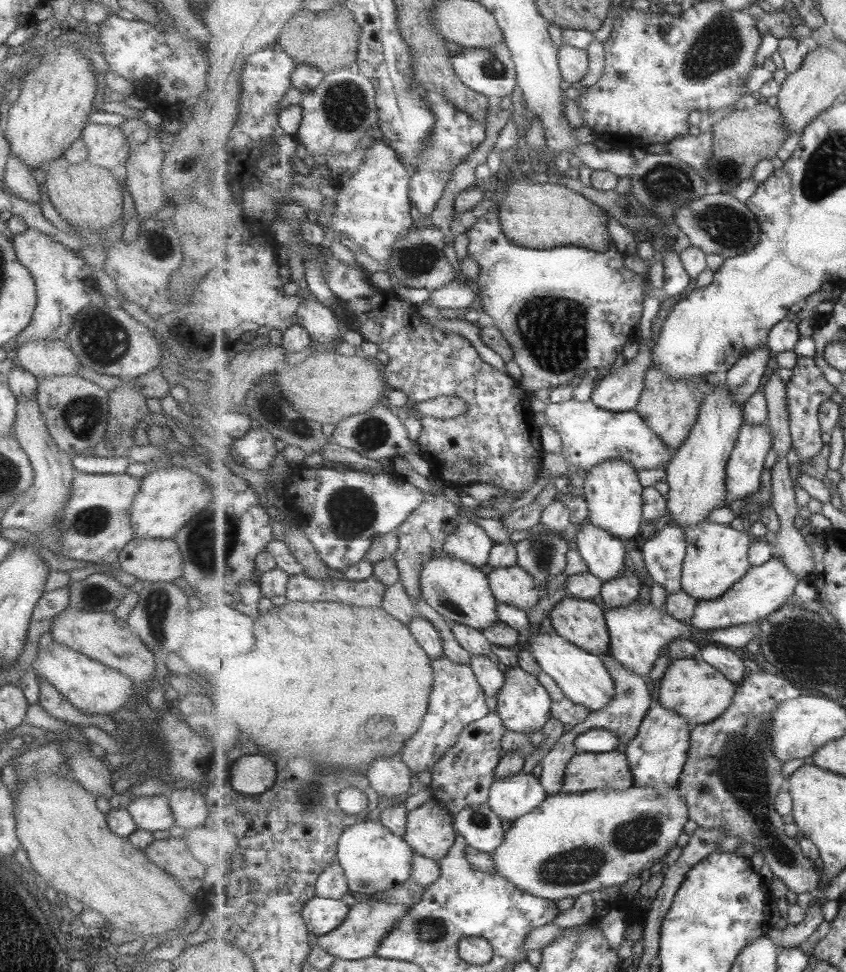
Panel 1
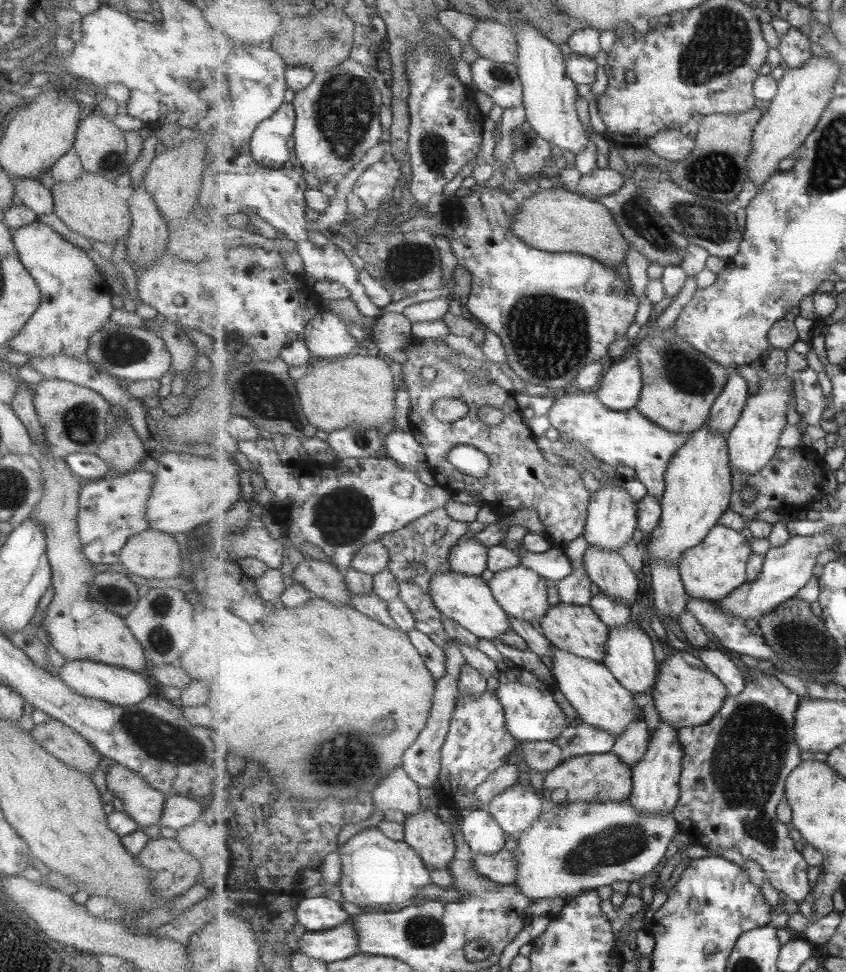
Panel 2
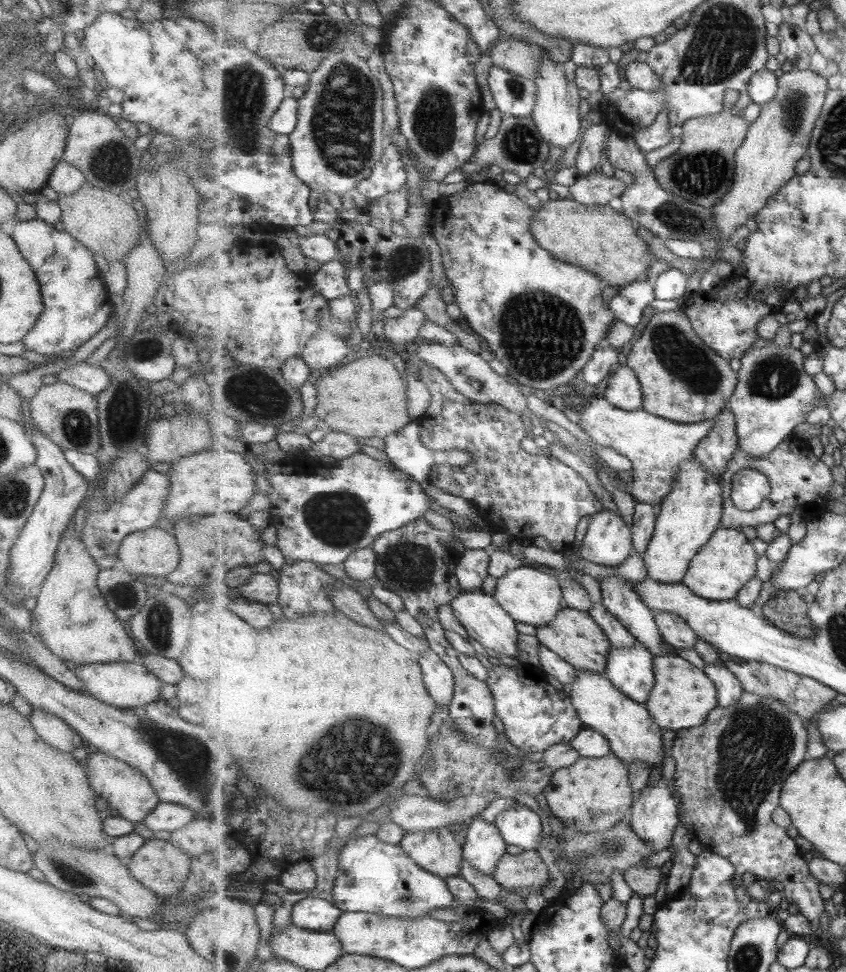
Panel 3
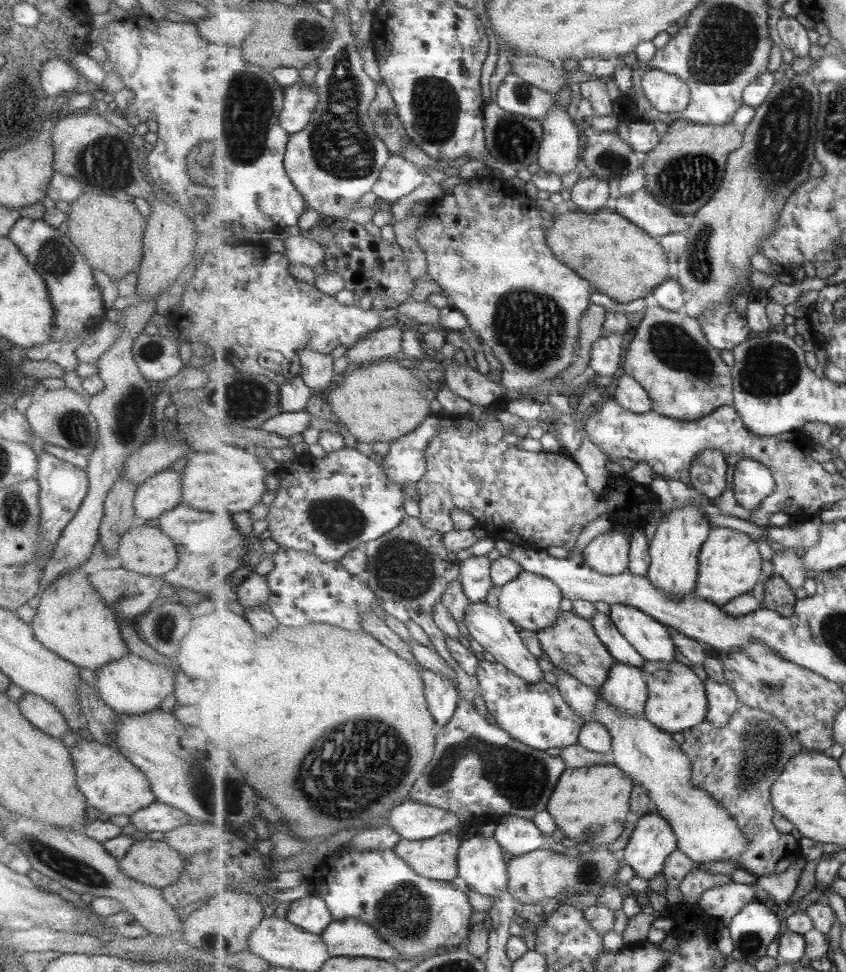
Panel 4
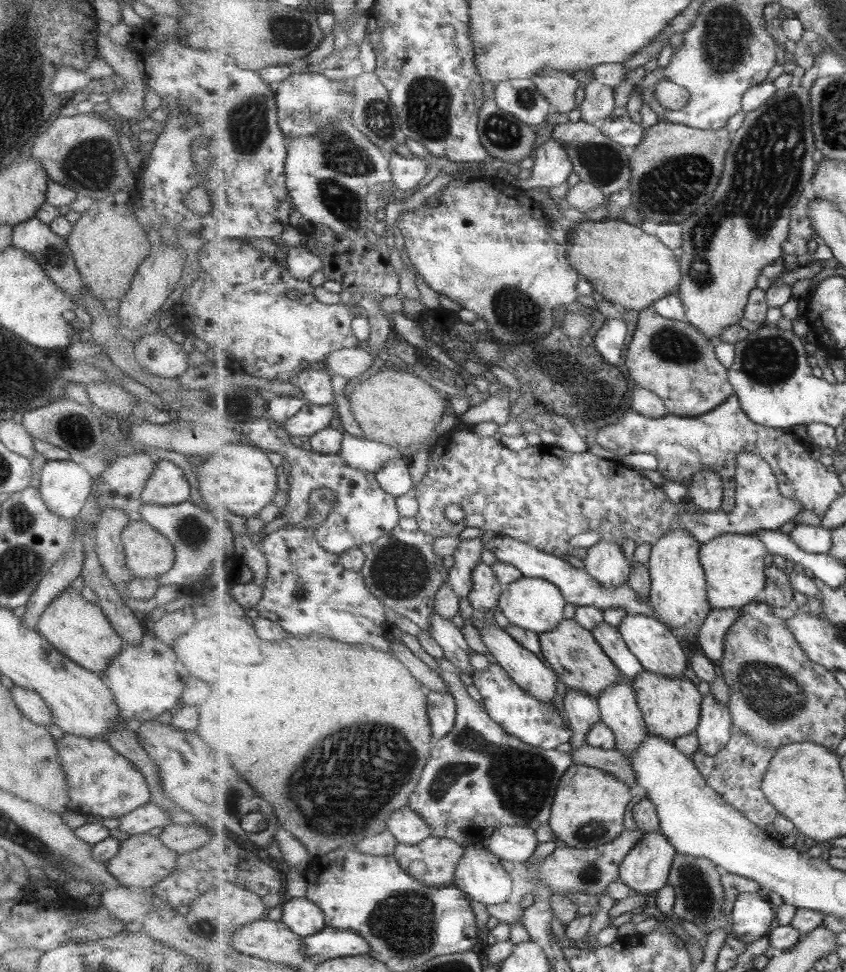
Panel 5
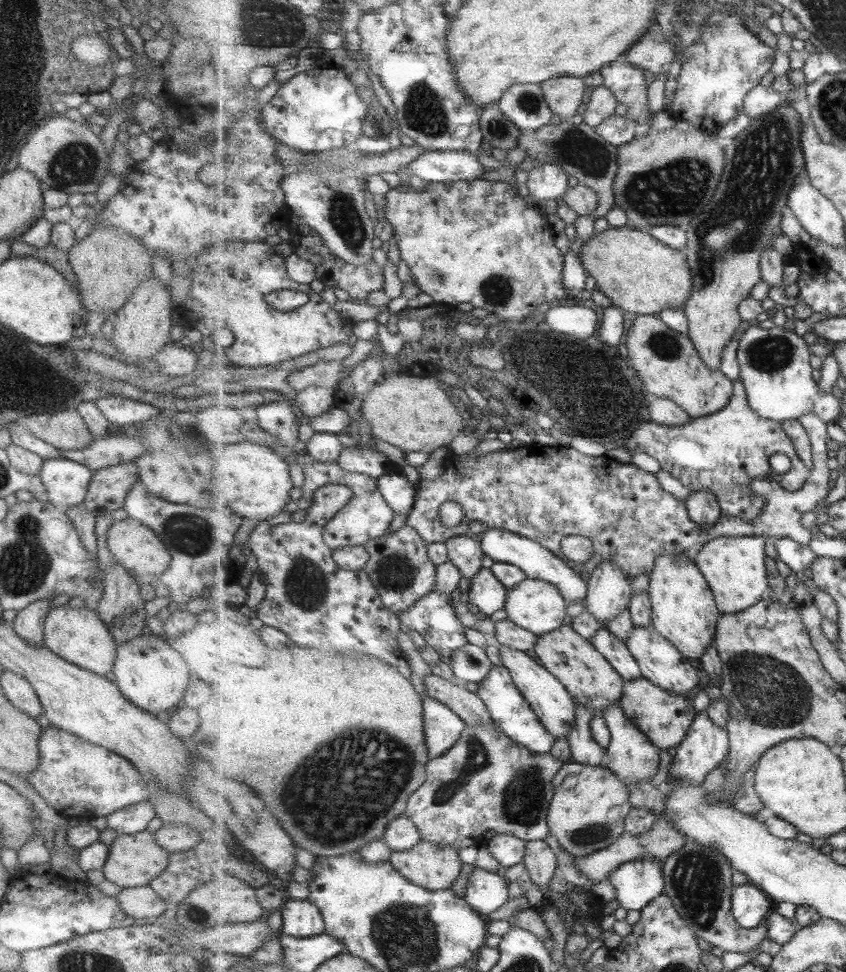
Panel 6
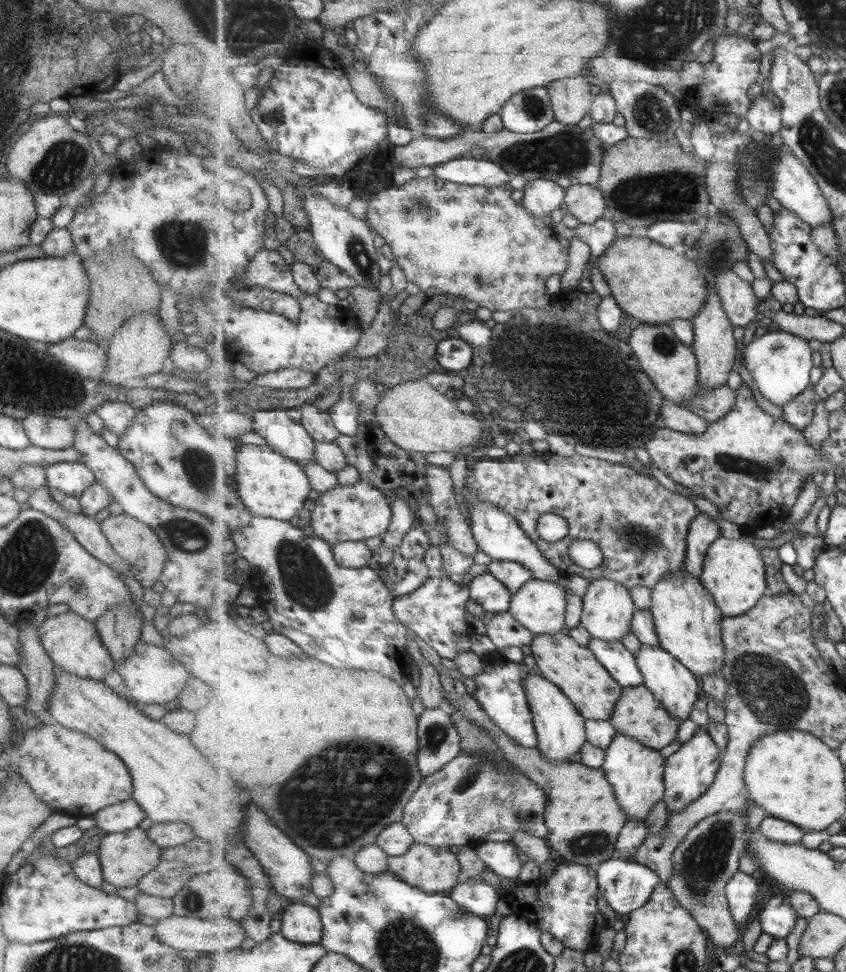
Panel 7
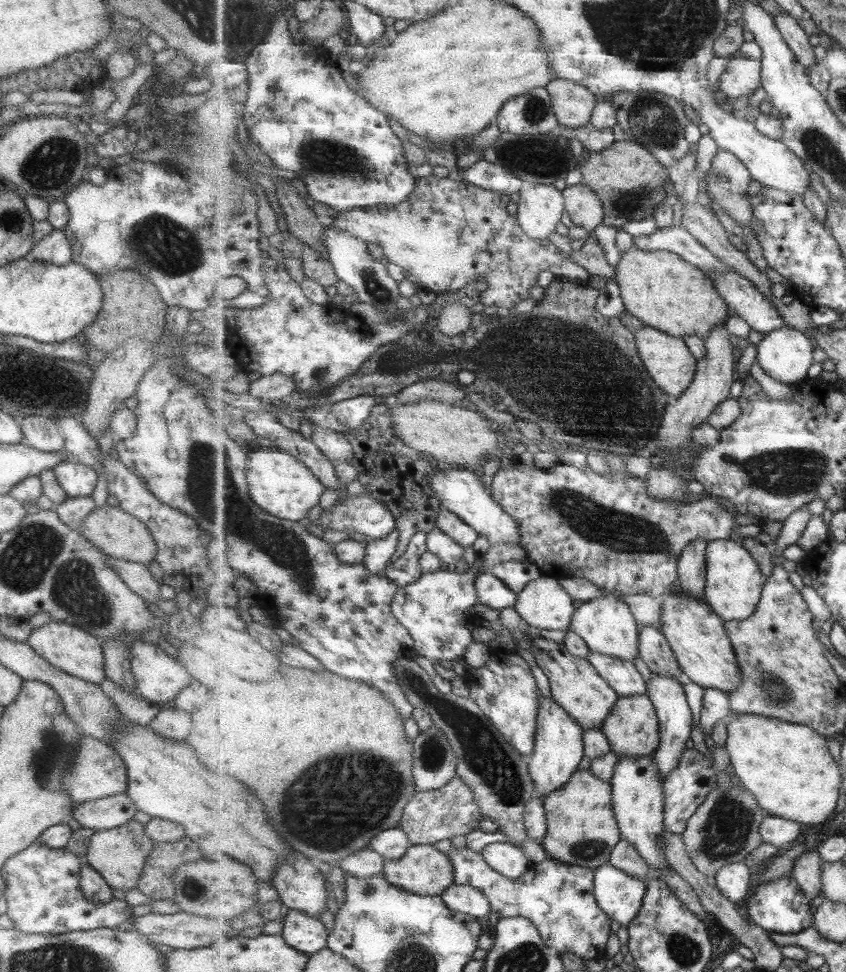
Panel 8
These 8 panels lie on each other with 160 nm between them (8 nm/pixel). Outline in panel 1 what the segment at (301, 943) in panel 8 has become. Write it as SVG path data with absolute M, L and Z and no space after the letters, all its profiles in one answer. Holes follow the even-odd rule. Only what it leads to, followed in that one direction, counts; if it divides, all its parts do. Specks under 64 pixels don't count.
M316 896L307 902L302 913L310 932L321 937L342 926L350 913L350 907L341 900Z

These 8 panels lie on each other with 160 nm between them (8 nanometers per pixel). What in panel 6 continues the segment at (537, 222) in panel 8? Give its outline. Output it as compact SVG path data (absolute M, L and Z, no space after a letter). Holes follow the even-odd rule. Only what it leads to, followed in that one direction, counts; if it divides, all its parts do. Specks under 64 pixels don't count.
M535 166L528 174L526 186L529 188L529 199L535 204L540 205L544 200L563 198L570 189L569 174L560 166Z

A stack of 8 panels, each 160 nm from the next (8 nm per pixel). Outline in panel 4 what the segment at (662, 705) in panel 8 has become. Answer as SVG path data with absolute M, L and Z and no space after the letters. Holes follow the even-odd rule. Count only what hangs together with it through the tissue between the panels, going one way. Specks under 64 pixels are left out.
M613 605L610 610L615 626L646 661L673 662L681 658L668 626L658 619L631 606Z

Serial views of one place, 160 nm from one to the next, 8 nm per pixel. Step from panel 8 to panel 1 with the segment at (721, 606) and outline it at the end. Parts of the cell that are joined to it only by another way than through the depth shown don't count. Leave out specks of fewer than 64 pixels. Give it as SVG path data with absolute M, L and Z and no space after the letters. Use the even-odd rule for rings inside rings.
M710 521L686 528L685 532L687 554L682 574L682 590L698 601L722 598L752 567L750 563L752 543L749 532L735 530L729 524Z

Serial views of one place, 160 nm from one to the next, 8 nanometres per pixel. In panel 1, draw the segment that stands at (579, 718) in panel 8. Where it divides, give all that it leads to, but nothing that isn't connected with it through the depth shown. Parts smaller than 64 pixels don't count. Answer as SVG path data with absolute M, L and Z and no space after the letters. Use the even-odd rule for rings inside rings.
M565 596L550 611L557 634L597 656L610 652L610 630L606 610L585 599Z

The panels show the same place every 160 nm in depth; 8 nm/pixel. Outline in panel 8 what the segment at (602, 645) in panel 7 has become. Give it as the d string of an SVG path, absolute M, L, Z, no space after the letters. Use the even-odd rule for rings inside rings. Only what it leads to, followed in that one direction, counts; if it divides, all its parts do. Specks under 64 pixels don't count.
M592 650L588 660L598 670L598 673L614 687L620 697L637 696L648 692L648 684L645 683L643 676L637 672L632 662L599 654Z

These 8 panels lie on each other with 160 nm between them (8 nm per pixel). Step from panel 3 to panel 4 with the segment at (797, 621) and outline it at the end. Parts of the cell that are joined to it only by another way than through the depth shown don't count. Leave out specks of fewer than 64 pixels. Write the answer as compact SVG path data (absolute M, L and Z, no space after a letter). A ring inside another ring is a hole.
M773 574L763 581L764 608L774 610L784 617L792 617L796 611L797 596L794 594L794 588L777 574Z

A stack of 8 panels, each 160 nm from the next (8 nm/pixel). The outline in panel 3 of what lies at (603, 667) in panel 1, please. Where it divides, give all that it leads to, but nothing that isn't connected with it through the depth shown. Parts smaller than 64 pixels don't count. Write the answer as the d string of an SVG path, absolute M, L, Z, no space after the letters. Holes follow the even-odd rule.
M578 670L577 680L565 691L572 698L585 728L596 730L606 736L617 758L623 759L629 765L642 760L649 768L661 767L665 760L663 728L654 721L645 704L629 698L605 674L590 670Z

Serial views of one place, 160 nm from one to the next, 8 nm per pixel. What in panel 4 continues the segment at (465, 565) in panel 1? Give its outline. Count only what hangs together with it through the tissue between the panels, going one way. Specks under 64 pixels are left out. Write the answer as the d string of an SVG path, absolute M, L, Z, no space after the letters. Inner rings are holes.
M472 603L467 609L465 625L475 640L484 646L497 662L509 667L515 674L519 675L523 680L530 684L539 684L547 679L545 673L545 664L537 658L523 642L522 635L517 632L513 621L504 616L499 608L491 608L485 603Z

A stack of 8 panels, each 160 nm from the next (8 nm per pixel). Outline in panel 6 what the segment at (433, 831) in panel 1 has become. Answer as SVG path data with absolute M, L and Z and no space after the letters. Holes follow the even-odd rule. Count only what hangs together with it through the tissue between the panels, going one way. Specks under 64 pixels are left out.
M425 840L408 852L393 851L390 862L411 882L429 890L451 888L463 871L459 848Z

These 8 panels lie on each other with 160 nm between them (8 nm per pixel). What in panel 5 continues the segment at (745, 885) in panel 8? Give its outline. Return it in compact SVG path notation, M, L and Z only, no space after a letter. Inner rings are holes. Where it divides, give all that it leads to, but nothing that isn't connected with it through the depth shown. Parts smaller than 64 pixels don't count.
M743 893L732 908L732 925L739 942L753 946L769 936L775 926L776 909L761 893Z

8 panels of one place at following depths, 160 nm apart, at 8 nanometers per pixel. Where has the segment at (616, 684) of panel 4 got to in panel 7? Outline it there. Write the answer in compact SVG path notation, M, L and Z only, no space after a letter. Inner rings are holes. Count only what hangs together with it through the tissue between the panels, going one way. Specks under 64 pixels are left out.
M616 734L612 745L606 750L607 756L604 767L609 782L614 786L615 795L618 795L619 803L626 812L628 821L639 821L646 823L655 805L666 799L666 759L661 756L658 750L645 746L638 739L629 738L626 734Z

